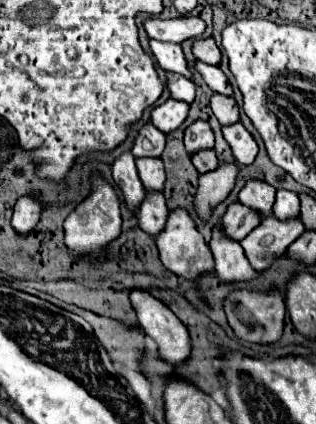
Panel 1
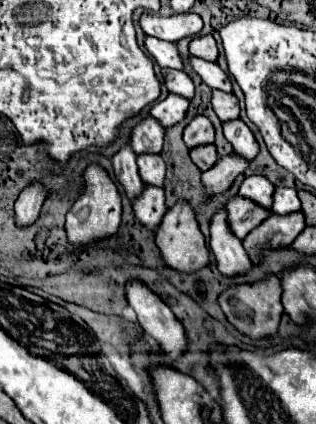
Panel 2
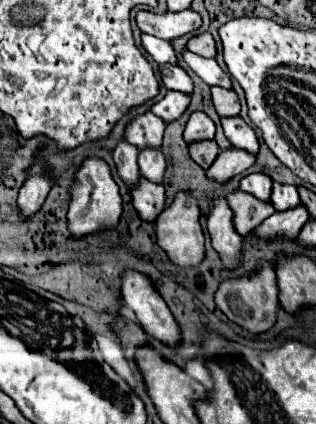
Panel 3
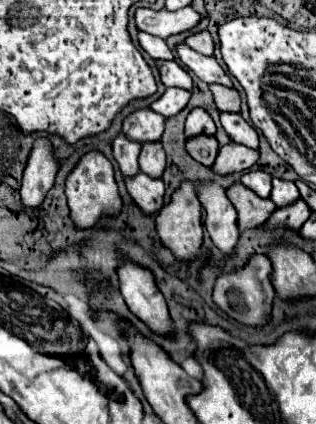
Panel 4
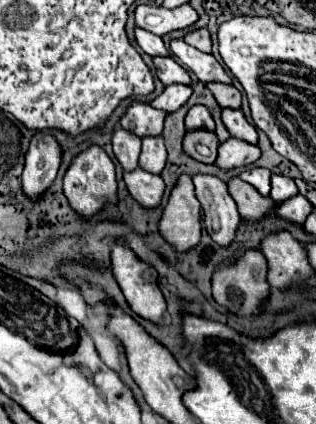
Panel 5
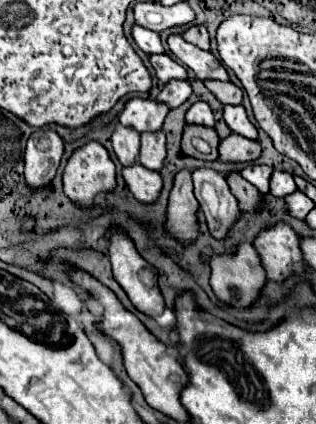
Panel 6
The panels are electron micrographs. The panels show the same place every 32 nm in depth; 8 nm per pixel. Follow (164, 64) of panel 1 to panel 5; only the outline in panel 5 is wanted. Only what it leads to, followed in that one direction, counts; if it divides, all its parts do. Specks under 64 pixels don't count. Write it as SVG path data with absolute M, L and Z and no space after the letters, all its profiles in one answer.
M136 28L136 40L138 40L138 46L150 54L150 56L172 56L170 50L164 46L162 38L152 34L152 32L146 32L146 30L140 30Z

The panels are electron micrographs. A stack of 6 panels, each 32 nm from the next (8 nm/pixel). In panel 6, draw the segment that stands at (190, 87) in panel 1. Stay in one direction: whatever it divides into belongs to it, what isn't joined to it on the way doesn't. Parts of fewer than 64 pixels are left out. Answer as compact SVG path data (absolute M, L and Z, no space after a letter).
M154 54L150 56L150 62L162 84L170 80L188 80L188 72L178 62L174 62L168 54Z

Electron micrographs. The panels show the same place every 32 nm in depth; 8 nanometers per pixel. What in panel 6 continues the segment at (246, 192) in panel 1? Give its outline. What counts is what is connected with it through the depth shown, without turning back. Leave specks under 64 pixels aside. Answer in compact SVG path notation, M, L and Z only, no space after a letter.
M248 164L240 174L244 174L244 180L248 180L250 184L254 184L262 194L268 194L268 190L270 190L270 174L272 174L272 168Z

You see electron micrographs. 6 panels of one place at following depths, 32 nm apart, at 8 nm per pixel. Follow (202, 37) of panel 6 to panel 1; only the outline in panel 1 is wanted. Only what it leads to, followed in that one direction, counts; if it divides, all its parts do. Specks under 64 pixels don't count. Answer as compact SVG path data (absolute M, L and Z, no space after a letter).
M214 38L196 40L196 42L194 42L194 56L196 56L200 62L210 64L210 66L220 66L220 62L222 62L222 54L220 54Z

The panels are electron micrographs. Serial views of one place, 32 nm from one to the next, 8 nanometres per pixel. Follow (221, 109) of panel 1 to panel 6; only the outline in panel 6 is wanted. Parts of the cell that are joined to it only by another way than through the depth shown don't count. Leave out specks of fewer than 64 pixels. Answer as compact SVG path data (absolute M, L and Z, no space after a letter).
M206 80L206 88L222 102L222 104L232 104L238 106L242 102L242 90L234 86L232 82L220 82L220 80Z

